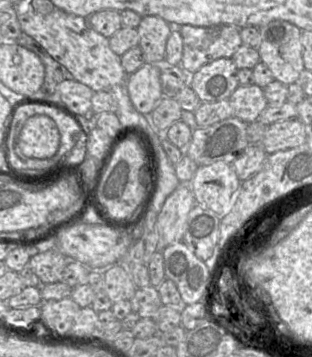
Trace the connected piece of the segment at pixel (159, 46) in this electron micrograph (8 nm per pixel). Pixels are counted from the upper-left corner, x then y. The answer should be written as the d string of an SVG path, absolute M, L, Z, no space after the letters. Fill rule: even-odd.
M143 16L136 28L139 35L138 46L146 63L164 64L166 43L173 26L158 16Z

